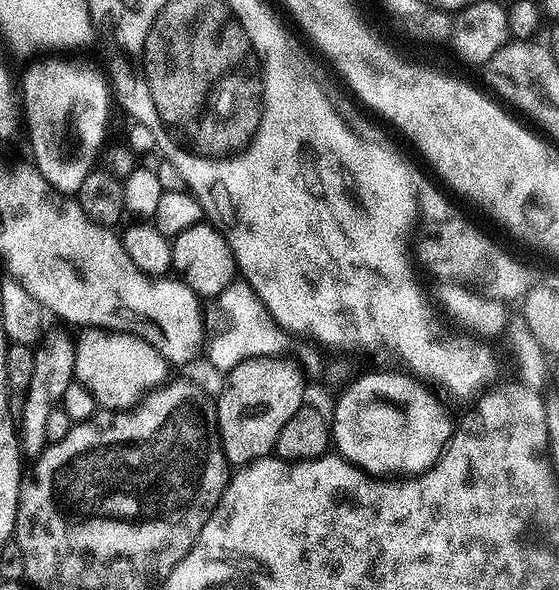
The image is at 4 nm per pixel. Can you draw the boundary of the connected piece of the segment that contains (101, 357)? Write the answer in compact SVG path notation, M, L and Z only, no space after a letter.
M89 327L78 332L75 339L74 382L85 385L93 393L96 404L108 411L129 411L138 406L151 391L168 382L167 358L153 345L123 331Z

